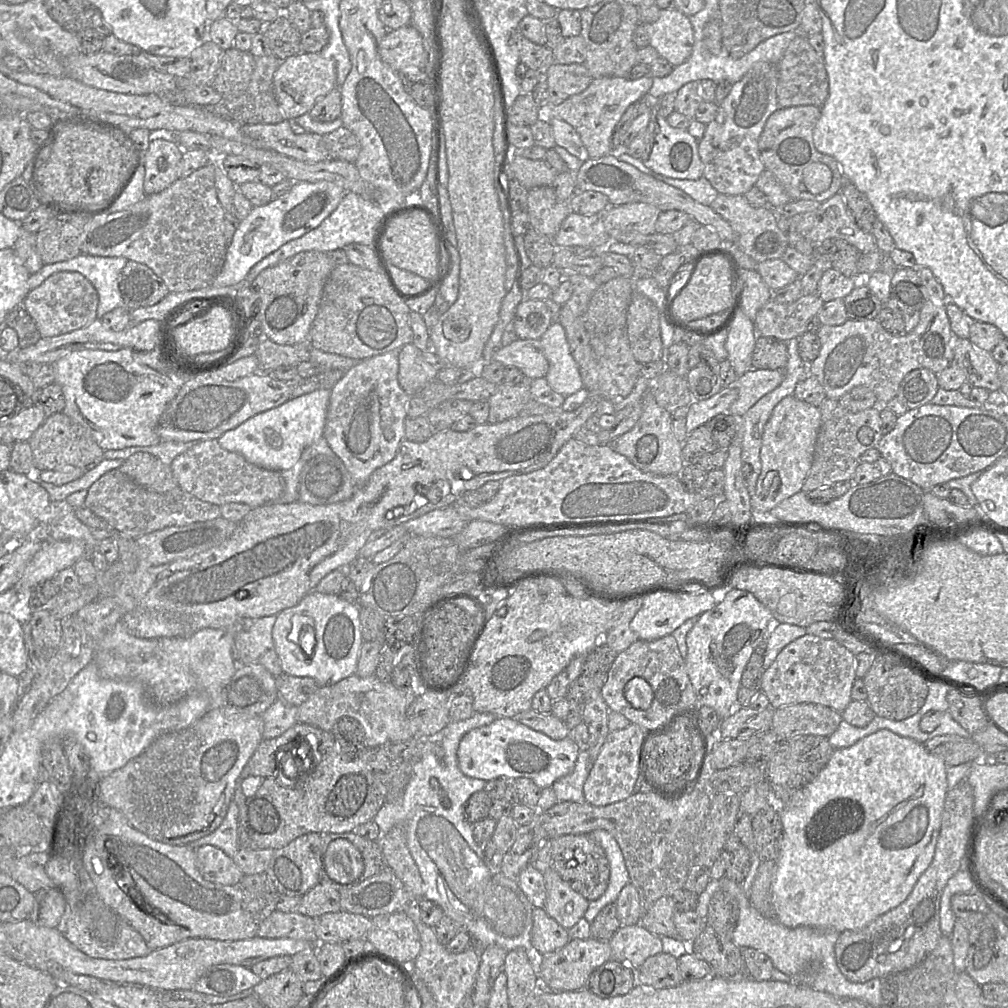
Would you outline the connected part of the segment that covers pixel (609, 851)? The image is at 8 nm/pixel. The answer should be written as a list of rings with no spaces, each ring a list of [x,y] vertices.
[[[594,830],[588,836],[597,842],[604,850],[609,862],[610,877],[604,894],[589,902],[584,917],[589,923],[608,904],[616,902],[622,888],[630,882],[629,873],[624,861],[622,851],[615,838],[605,830]]]

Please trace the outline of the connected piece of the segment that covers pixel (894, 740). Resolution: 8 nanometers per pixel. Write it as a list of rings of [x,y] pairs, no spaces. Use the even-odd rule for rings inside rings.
[[[887,729],[878,730],[848,748],[835,749],[826,766],[811,782],[797,789],[787,803],[777,804],[783,826],[783,839],[772,884],[774,918],[786,927],[831,928],[841,933],[845,930],[860,930],[904,902],[933,860],[944,800],[948,791],[946,770],[945,762],[930,753],[922,743],[899,736]]]

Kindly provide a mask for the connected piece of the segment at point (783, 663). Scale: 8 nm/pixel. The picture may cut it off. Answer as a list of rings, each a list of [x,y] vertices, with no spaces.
[[[805,634],[785,646],[771,666],[763,672],[761,690],[773,709],[792,704],[816,703],[842,713],[852,701],[851,691],[856,678],[855,655],[852,652],[833,639]]]

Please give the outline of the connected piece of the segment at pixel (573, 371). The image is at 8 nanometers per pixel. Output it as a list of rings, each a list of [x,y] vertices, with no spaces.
[[[554,322],[540,338],[549,369],[545,376],[550,387],[568,397],[583,388],[578,365],[568,344],[564,327]]]

